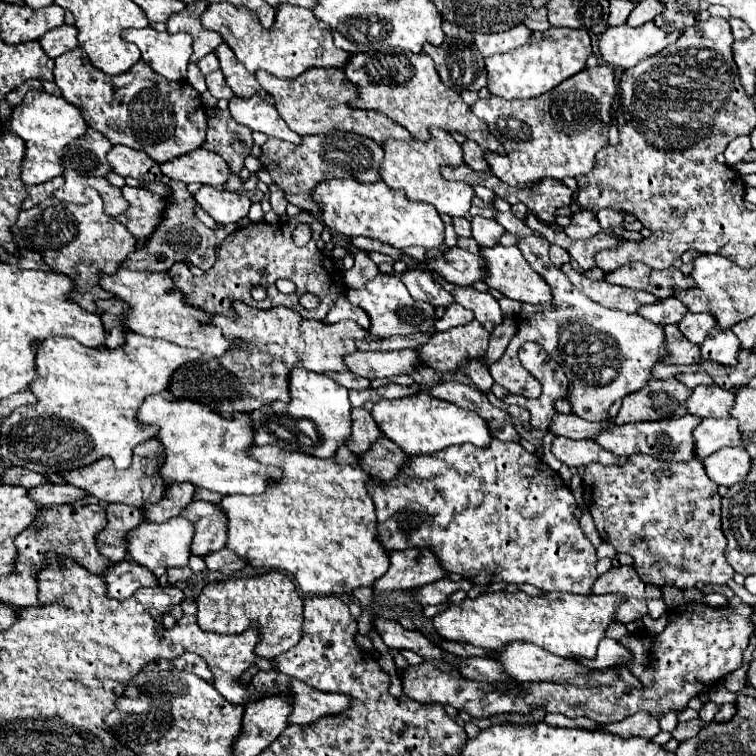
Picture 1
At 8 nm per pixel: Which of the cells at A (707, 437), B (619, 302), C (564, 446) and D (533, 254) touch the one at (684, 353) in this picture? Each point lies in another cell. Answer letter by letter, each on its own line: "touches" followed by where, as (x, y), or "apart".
A: apart
B: apart
C: apart
D: touches (664, 341)

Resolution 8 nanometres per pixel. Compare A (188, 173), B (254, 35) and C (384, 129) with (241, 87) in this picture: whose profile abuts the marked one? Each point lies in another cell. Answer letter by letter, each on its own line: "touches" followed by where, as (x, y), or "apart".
A: apart
B: touches (237, 58)
C: touches (257, 83)

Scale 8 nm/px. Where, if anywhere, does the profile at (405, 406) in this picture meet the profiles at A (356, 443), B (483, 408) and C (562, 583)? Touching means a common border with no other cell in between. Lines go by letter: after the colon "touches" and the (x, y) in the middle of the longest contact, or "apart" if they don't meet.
A: touches (375, 423)
B: touches (456, 405)
C: touches (452, 446)

